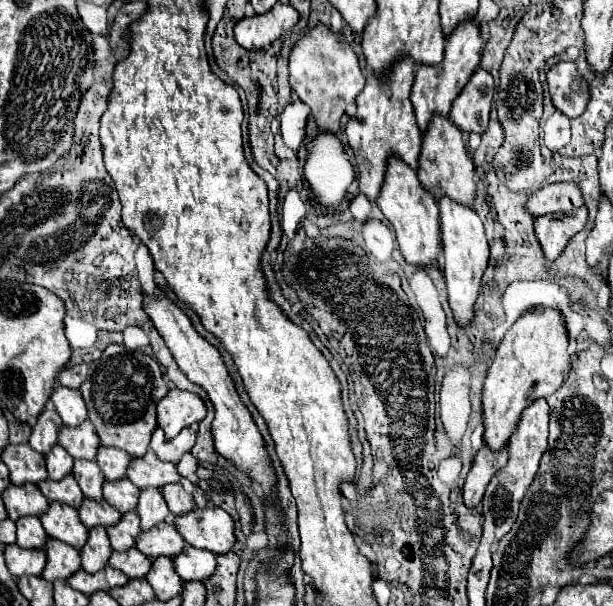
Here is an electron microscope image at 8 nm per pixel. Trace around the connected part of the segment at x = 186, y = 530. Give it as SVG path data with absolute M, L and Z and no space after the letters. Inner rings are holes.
M221 507L195 509L175 521L185 541L197 549L211 551L215 555L233 551L235 545L235 521Z

